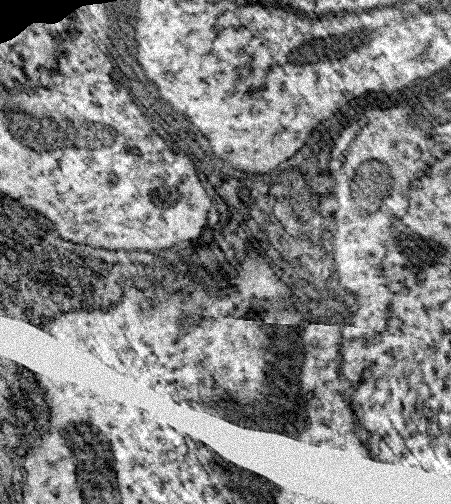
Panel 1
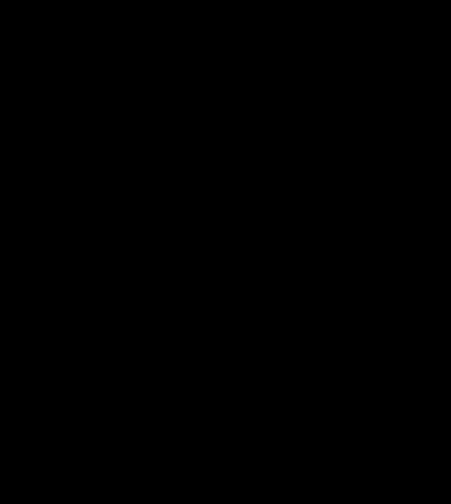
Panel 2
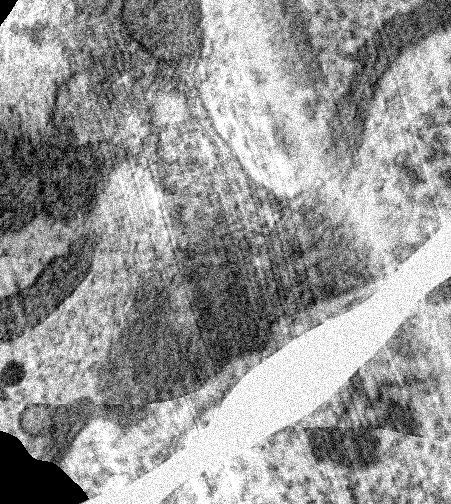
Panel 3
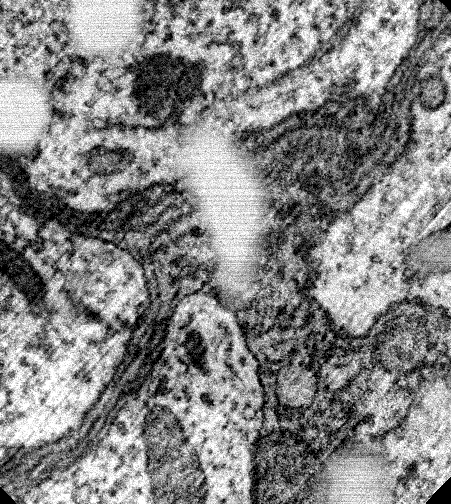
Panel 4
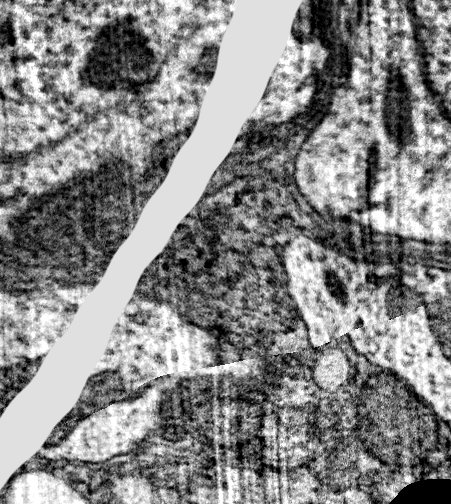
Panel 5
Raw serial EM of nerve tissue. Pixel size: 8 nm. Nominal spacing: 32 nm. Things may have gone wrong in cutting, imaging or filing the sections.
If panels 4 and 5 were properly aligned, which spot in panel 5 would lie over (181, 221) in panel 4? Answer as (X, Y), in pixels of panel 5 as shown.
(237, 180)

